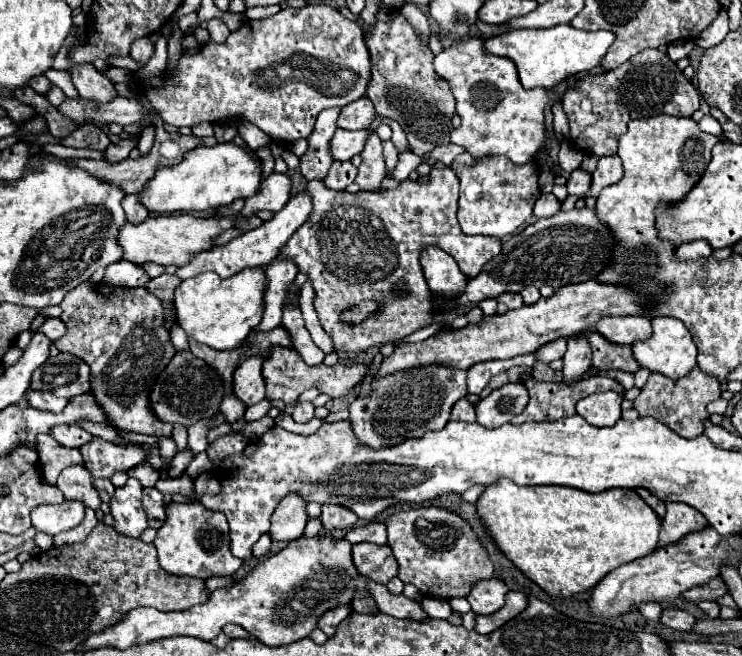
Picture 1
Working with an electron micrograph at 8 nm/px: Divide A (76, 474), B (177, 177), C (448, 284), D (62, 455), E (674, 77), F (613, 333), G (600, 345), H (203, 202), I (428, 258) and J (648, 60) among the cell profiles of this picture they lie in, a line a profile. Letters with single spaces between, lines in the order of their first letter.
A
B H
C I
D
E J
F
G

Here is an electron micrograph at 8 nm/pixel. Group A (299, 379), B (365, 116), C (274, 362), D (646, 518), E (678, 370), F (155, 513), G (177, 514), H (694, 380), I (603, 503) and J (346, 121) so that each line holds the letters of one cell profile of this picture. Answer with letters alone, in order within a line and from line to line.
A C
B J
D I
E
F
G
H

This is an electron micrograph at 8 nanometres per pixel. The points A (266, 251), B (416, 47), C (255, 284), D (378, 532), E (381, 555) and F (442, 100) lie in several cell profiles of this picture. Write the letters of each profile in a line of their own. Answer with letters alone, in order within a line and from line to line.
A
B F
C
D
E

